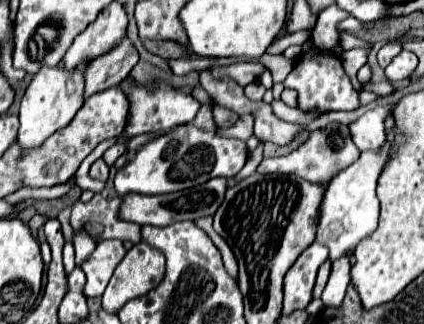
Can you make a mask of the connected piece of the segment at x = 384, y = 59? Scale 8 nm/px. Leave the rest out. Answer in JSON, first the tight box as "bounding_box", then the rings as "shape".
{"bounding_box":[377,43,401,69],"shape":[[[387,43],[387,45],[383,45],[383,47],[379,49],[379,53],[377,53],[379,65],[385,69],[399,51],[401,51],[401,45],[399,45],[399,43]]]}

